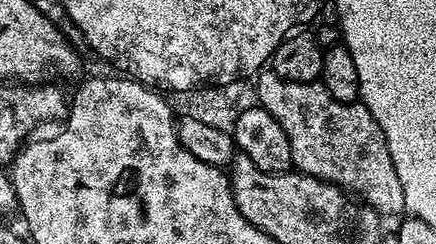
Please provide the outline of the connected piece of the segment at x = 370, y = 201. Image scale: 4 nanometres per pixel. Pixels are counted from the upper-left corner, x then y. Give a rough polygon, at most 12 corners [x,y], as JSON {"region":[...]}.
{"region":[[259,70],[295,171],[379,215],[404,188],[372,112],[321,81]]}

